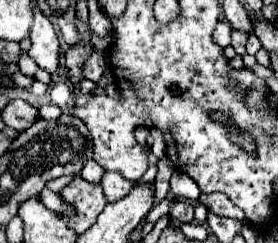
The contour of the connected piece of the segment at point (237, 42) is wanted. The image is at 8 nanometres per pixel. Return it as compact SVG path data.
M238 30L232 32L232 46L234 46L236 54L240 54L240 56L246 54L246 42L248 42L248 34L238 32Z

